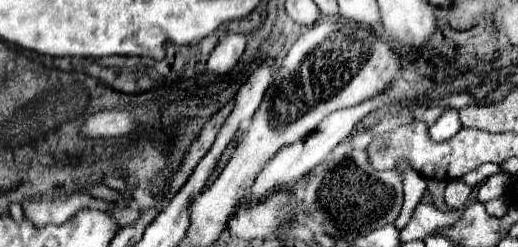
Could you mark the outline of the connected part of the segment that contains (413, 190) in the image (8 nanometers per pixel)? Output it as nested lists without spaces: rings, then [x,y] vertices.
[[[399,164],[397,168],[403,172],[403,188],[405,188],[405,202],[403,202],[401,214],[395,220],[395,228],[401,230],[409,222],[417,202],[421,200],[425,188],[427,188],[427,182],[419,172],[413,172],[411,166],[407,166],[407,164]]]

